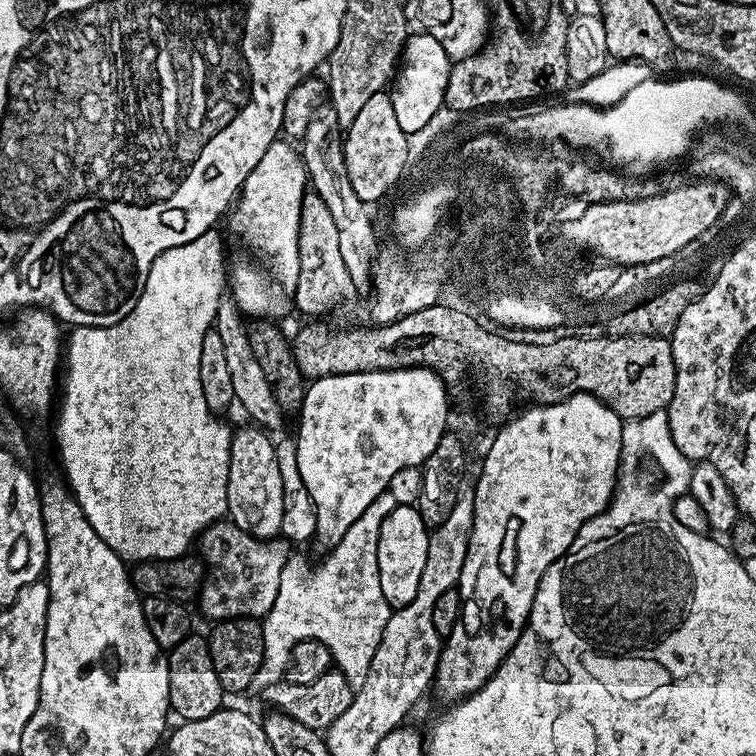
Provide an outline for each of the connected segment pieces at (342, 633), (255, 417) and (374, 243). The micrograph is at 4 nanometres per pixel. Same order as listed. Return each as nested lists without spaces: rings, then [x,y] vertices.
[[[386,490],[381,491],[381,496],[374,497],[373,500],[365,506],[364,513],[362,513],[360,517],[357,515],[355,519],[353,519],[350,530],[346,530],[346,534],[342,538],[342,542],[338,542],[332,549],[330,549],[327,553],[328,557],[326,557],[325,560],[313,570],[313,572],[310,565],[303,564],[302,561],[296,560],[296,558],[288,559],[286,566],[282,570],[282,582],[280,583],[280,589],[278,590],[278,598],[274,598],[274,606],[267,612],[261,621],[263,626],[263,660],[262,665],[259,666],[257,673],[254,674],[253,681],[250,682],[250,686],[248,687],[247,695],[249,697],[259,697],[260,695],[263,695],[263,692],[270,686],[279,684],[285,679],[288,671],[290,654],[293,652],[293,647],[296,646],[298,642],[302,641],[312,640],[325,644],[326,647],[332,651],[332,659],[335,667],[344,673],[346,679],[353,682],[360,682],[363,681],[365,676],[367,676],[368,670],[372,666],[374,654],[378,650],[378,642],[382,638],[382,630],[386,626],[386,622],[388,621],[388,617],[390,615],[388,603],[382,594],[382,582],[378,582],[378,534],[380,533],[382,522],[388,517],[390,510],[394,510],[396,506],[397,505],[394,502],[394,494],[390,494]]]
[[[225,294],[220,297],[218,310],[216,311],[216,322],[214,330],[222,338],[224,352],[230,369],[230,379],[234,385],[235,403],[244,407],[244,412],[249,416],[253,425],[259,426],[269,433],[276,434],[276,431],[284,424],[286,413],[283,406],[274,398],[274,390],[270,382],[262,374],[262,366],[258,366],[258,358],[254,358],[254,350],[250,350],[250,338],[245,324],[246,316],[241,305],[236,304]]]
[[[331,103],[320,104],[307,127],[306,134],[300,144],[301,160],[308,172],[311,189],[319,194],[322,202],[330,209],[337,227],[338,243],[341,248],[342,262],[350,273],[357,295],[369,295],[372,287],[372,260],[378,253],[380,245],[374,230],[374,214],[378,210],[377,203],[364,202],[351,185],[346,169],[342,129],[337,122],[337,111]]]

